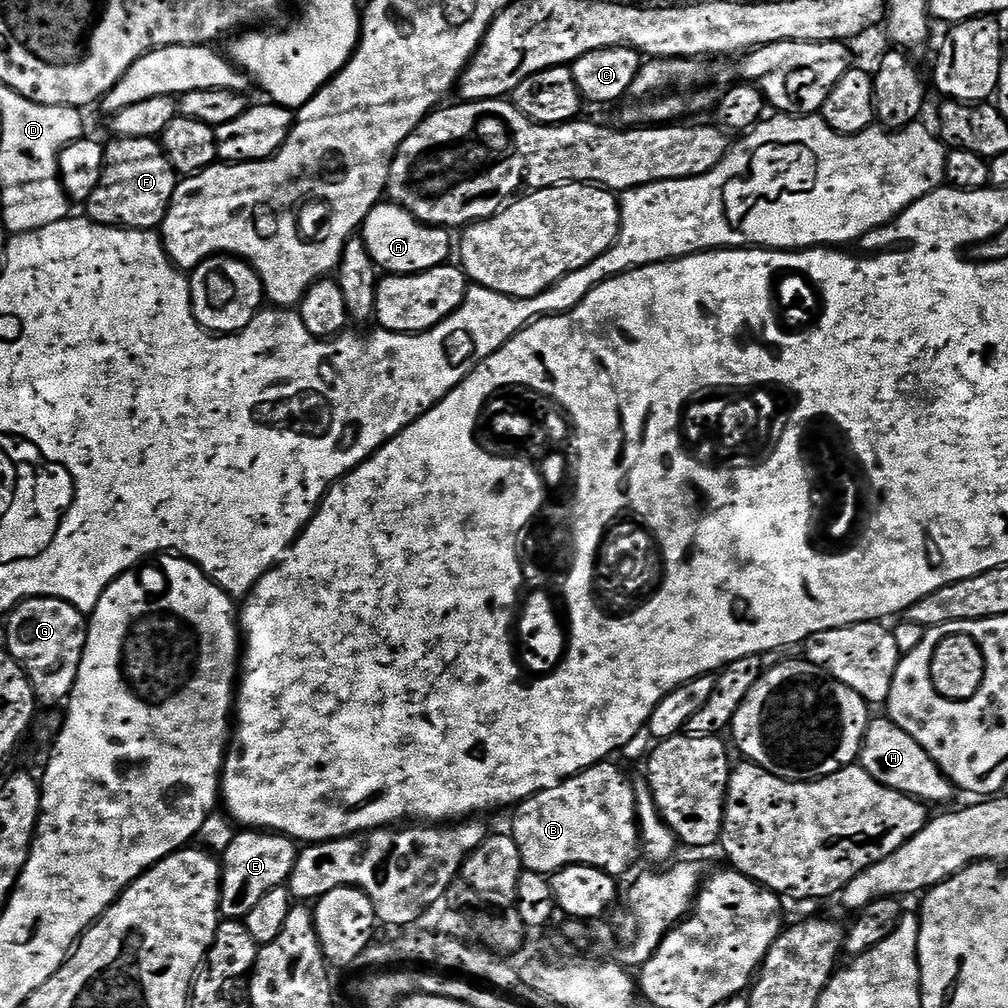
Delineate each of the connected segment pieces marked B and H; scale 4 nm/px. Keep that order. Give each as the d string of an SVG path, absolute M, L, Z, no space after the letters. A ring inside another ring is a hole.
M612 762L585 768L558 786L521 800L515 812L510 834L518 842L518 854L529 872L551 874L571 864L585 864L620 878L641 855L634 784Z
M887 718L869 719L868 729L860 747L858 764L868 771L870 778L874 778L882 786L898 790L902 794L929 802L934 806L954 795L951 782L938 770L930 754L926 754L926 750L922 750L914 742L914 738L910 738L910 734L903 732L895 722Z

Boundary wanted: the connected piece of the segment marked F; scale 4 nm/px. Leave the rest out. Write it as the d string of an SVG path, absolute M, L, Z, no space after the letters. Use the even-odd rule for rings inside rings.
M126 136L109 141L104 149L102 178L94 194L90 194L86 201L87 219L111 228L159 229L178 183L178 174L172 169L170 158L164 153L163 143L156 138Z

